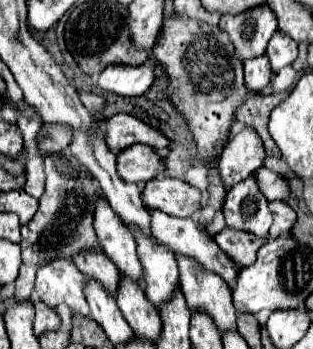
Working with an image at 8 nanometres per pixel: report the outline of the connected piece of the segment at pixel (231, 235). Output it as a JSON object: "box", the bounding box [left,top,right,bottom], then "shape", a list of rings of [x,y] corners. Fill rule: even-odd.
{"box":[214,226,268,268],"shape":[[[226,226],[220,234],[214,236],[214,240],[218,242],[218,246],[228,254],[232,256],[236,262],[242,264],[242,268],[254,264],[256,260],[256,252],[258,248],[268,240],[268,236],[256,236],[252,232],[246,232],[246,230],[236,230],[236,228],[230,228]]]}

